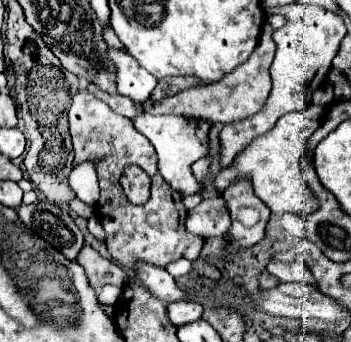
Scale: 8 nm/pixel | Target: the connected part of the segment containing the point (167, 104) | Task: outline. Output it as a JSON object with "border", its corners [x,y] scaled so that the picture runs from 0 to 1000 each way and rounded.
{"border":[[[752,67],[732,143],[709,167],[709,178],[698,178],[692,190],[681,190],[681,202],[670,202],[664,213],[641,219],[613,249],[527,260],[527,266],[516,266],[504,278],[464,284],[464,295],[419,289],[407,301],[407,319],[419,330],[430,330],[430,336],[521,336],[521,342],[590,348],[601,360],[658,360],[658,354],[681,354],[692,342],[709,342],[715,330],[732,330],[755,307],[761,278],[772,266],[766,202],[786,152],[786,129],[775,114],[778,94],[781,88],[766,67]]]}

